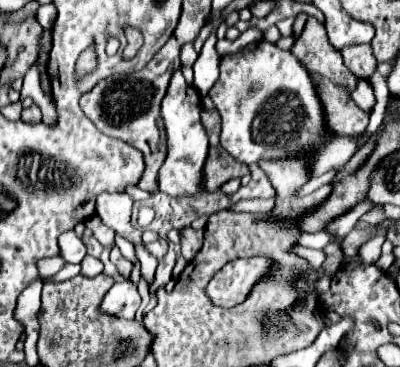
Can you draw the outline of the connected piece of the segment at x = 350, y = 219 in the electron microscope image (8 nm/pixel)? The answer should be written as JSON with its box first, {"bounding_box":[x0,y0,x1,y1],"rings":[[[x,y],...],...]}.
{"bounding_box":[328,201,372,233],"rings":[[[362,201],[360,205],[356,205],[354,209],[350,209],[346,215],[342,215],[340,219],[336,219],[336,221],[332,221],[330,225],[328,225],[328,231],[332,231],[332,233],[344,233],[344,231],[352,231],[352,227],[356,225],[356,221],[368,211],[372,207],[372,203],[370,201]]]}

